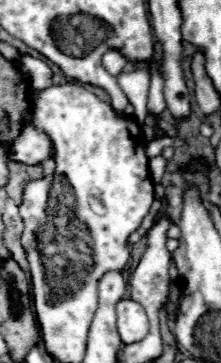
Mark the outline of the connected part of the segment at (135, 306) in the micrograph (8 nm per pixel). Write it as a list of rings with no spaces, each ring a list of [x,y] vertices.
[[[130,298],[120,300],[116,304],[116,314],[118,314],[118,332],[124,344],[134,344],[148,334],[148,318],[138,302]]]

